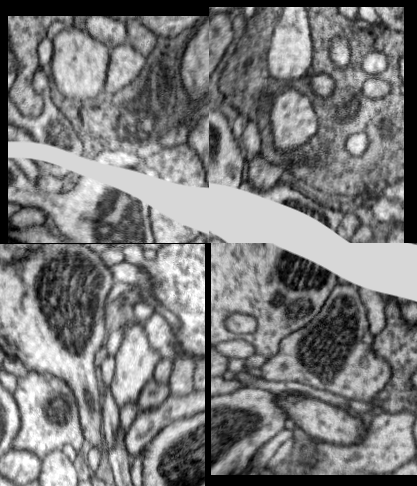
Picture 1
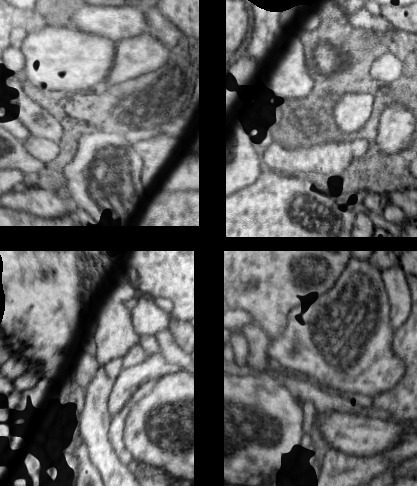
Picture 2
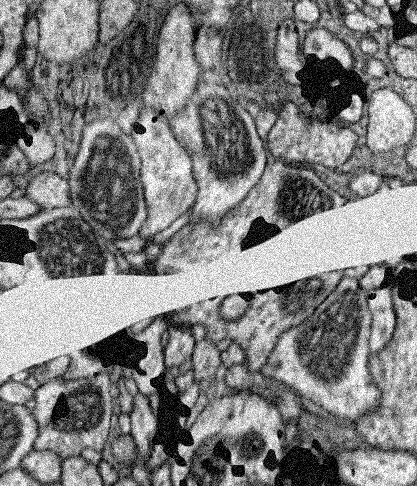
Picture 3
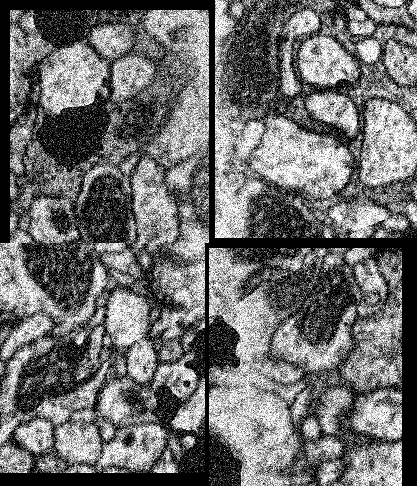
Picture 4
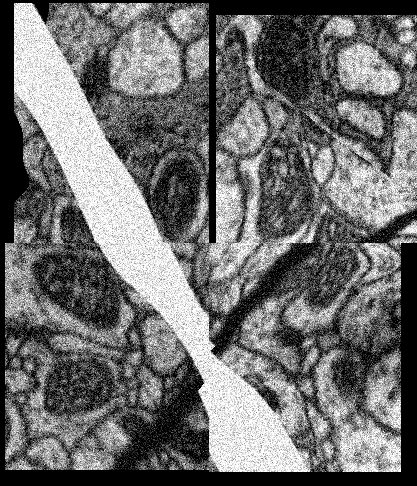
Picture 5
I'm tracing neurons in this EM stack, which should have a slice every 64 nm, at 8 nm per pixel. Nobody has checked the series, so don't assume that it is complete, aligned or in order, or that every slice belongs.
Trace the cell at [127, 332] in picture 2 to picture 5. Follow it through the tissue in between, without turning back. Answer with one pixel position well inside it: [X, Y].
[166, 350]

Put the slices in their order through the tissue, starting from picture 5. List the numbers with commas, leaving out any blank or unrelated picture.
5, 4, 3, 2, 1

